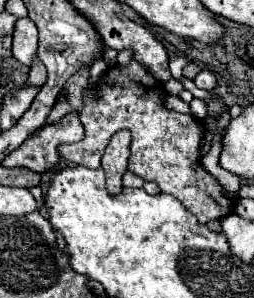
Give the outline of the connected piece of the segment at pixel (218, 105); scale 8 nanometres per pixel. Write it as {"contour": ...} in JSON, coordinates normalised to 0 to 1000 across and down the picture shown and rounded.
{"contour":[[[720,262],[720,289],[728,289],[728,302],[744,302],[768,329],[783,329],[783,336],[799,336],[799,342],[815,349],[815,389],[862,403],[862,389],[902,369],[894,349],[886,349],[886,336],[878,336],[870,322],[854,322],[854,315],[839,315],[839,309],[815,309],[815,302],[783,302],[783,295],[760,282],[760,268]]]}

